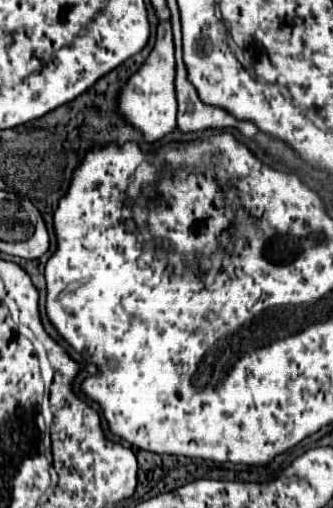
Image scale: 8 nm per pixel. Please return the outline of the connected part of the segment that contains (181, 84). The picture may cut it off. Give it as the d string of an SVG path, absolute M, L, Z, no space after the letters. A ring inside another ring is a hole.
M181 32L173 34L175 42L175 60L177 60L177 74L175 74L175 96L179 104L177 112L177 128L187 132L201 132L201 130L223 130L223 128L235 128L245 138L253 138L257 134L255 126L249 126L249 122L237 122L235 118L229 118L225 110L217 110L213 106L205 106L199 98L193 86L189 86L189 80L185 78L185 64L181 58Z

